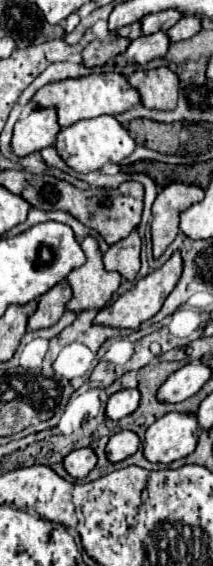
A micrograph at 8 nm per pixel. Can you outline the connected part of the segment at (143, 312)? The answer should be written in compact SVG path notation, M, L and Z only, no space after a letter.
M175 252L159 270L155 270L153 274L141 278L131 290L127 290L123 296L119 296L117 302L113 302L113 304L105 306L103 310L99 310L99 314L95 316L95 324L103 324L103 326L111 326L111 328L131 328L131 330L137 330L145 320L153 318L161 310L165 298L169 296L169 292L179 282L181 272L183 272L183 260L181 260L181 254Z

